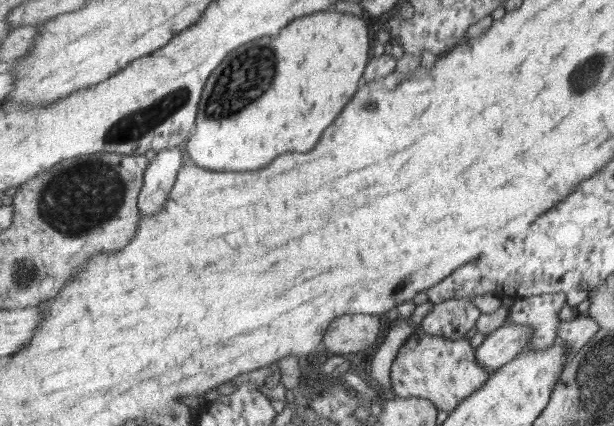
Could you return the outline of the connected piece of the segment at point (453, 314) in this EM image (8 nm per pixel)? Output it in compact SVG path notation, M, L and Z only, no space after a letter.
M451 299L434 304L433 310L422 321L422 327L431 335L455 341L470 332L480 318L478 306L474 306L468 299Z

